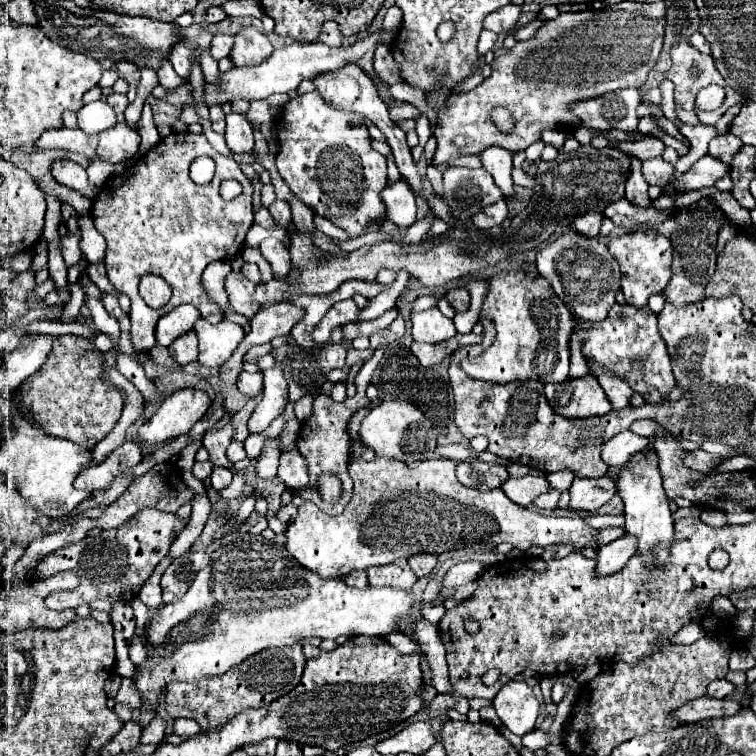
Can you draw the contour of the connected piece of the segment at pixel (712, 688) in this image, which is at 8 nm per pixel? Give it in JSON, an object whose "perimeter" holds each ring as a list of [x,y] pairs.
{"perimeter":[[[717,679],[717,681],[711,681],[711,683],[707,685],[707,697],[725,699],[733,689],[735,689],[735,687],[733,687],[729,681],[725,681],[725,679]]]}

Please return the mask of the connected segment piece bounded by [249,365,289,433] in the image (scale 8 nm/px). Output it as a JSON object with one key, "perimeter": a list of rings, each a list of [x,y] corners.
{"perimeter":[[[279,365],[273,369],[263,371],[265,387],[263,387],[263,399],[255,407],[251,419],[249,419],[249,431],[261,433],[269,427],[269,423],[279,417],[287,405],[287,381],[283,377],[283,371]]]}

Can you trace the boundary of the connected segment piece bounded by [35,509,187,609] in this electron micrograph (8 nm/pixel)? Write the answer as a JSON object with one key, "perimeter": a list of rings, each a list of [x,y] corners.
{"perimeter":[[[143,509],[135,513],[133,519],[109,531],[101,531],[97,537],[85,537],[79,543],[61,547],[47,557],[43,557],[37,565],[37,579],[47,579],[57,575],[59,571],[75,571],[81,579],[79,587],[73,591],[55,591],[47,599],[47,607],[51,609],[75,609],[81,603],[91,603],[95,599],[115,601],[133,601],[143,583],[151,577],[157,563],[165,557],[175,537],[187,527],[187,521],[179,519],[175,513],[163,513],[157,509]]]}

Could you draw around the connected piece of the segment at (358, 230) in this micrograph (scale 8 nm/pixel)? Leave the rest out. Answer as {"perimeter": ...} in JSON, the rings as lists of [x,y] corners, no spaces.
{"perimeter":[[[317,91],[293,97],[283,115],[275,119],[279,137],[277,171],[305,205],[343,229],[349,237],[361,237],[371,223],[385,215],[381,191],[387,187],[387,161],[371,147],[363,117],[327,105]]]}

